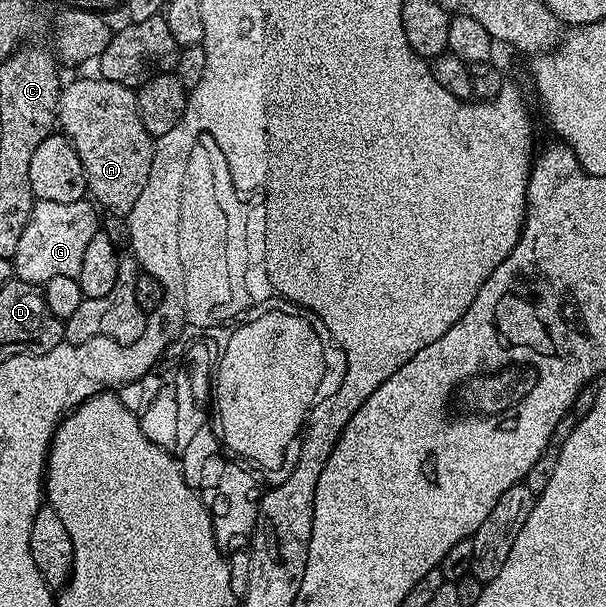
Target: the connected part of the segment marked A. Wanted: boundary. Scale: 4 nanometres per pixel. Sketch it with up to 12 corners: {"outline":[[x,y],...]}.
{"outline":[[66,82],[60,130],[88,194],[128,216],[151,177],[154,136],[136,90]]}

